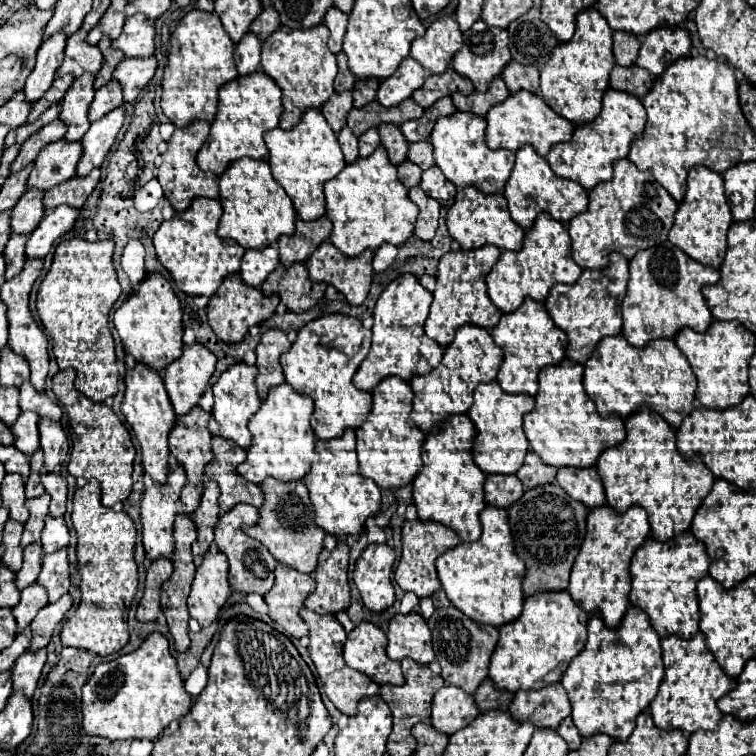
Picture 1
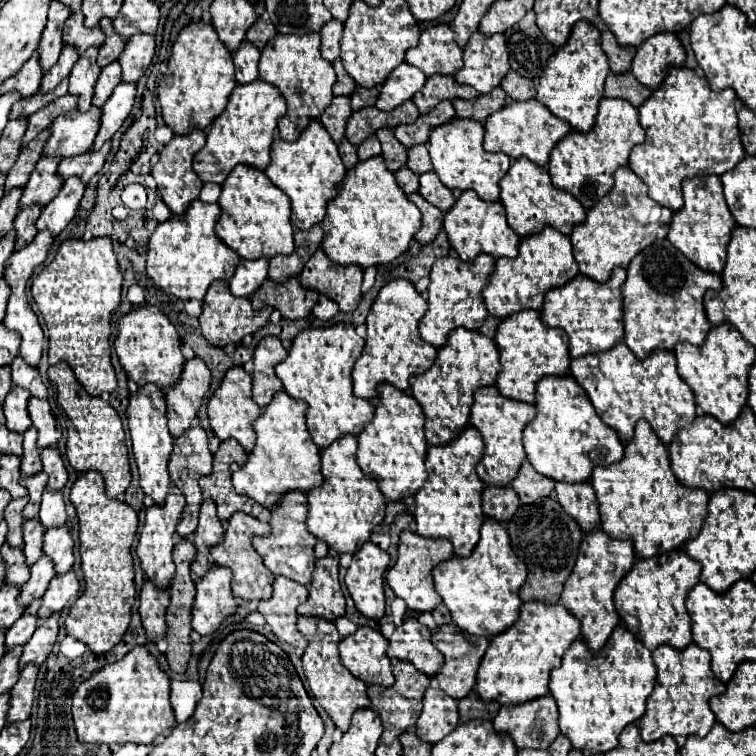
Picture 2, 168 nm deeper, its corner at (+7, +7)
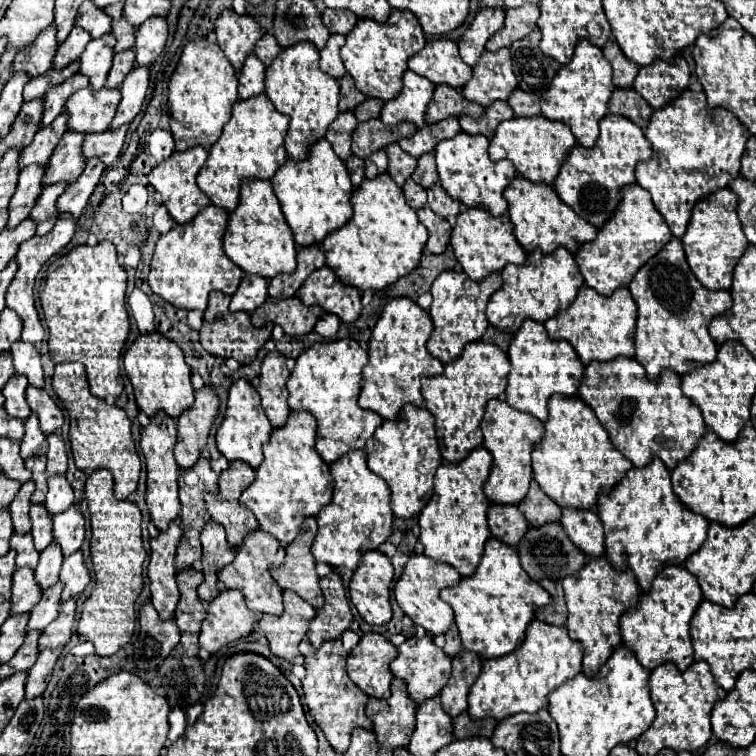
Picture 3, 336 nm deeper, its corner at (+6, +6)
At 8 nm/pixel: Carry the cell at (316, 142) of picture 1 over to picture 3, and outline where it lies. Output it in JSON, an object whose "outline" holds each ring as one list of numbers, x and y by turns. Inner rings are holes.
{"outline":[[317,141,311,147,307,161,287,161,279,173,271,179,273,191,281,203,283,215,295,235,295,243,299,247,305,245,321,245,323,239,335,229,343,227,353,217,351,195,353,185,345,163,339,161,329,141]]}

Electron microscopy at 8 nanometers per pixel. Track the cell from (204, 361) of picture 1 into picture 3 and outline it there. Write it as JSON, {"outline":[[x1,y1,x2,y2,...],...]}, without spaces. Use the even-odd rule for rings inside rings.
{"outline":[[203,387,195,393,195,405,177,421,179,441,175,445,175,461,181,469,191,469,201,457,209,431,219,411,219,399,213,387]]}

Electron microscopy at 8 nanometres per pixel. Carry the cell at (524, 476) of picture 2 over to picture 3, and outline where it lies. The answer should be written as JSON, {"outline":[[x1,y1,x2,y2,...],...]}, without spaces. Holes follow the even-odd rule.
{"outline":[[535,481,531,483,527,497,523,499,523,505,519,505,519,511,525,515,525,519,533,527,561,521,561,509,555,505,555,501,551,501,545,493,541,493,541,489,539,489,539,485,535,485]]}

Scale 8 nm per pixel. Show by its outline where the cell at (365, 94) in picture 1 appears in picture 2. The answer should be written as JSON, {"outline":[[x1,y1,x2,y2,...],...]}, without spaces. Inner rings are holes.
{"outline":[[358,86,352,92,352,96,350,96,352,110,360,110,364,106,374,106,374,100,378,98,378,92,380,92,378,86,374,86,374,88,362,88,362,86]]}

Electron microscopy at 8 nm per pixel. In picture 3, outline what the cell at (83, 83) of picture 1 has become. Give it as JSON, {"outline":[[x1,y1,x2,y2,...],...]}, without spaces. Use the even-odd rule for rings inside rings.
{"outline":[[105,33,99,39,91,39,81,55,81,73,89,77,89,85,93,89,101,89,105,85,115,55,113,47,115,47,113,33]]}

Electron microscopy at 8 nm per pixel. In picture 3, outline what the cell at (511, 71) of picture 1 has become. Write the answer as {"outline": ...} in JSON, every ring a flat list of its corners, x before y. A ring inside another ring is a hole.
{"outline":[[515,89,515,93,511,93,507,103,513,107,517,117,535,117,535,115,541,115,539,97,535,93,525,93,521,89]]}

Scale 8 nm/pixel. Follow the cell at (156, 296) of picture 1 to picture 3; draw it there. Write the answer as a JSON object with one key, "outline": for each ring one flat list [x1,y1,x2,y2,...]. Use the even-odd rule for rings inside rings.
{"outline":[[161,333,139,335,137,341,127,349,123,365,135,389,137,405,147,417,155,417,159,411,169,417,179,417,183,411,191,409,195,401,191,387,191,369,185,363,183,351,173,345,173,341,161,337]]}

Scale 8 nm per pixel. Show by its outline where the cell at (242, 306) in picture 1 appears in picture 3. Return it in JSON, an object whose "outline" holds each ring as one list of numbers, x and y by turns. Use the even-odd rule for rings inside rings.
{"outline":[[215,291,211,293,209,297,209,307,205,311,205,317,203,317,203,327,199,331,201,335,201,345,207,353,215,355,215,357,223,357,223,359,235,359,239,361,241,365,249,365,255,357,257,357,257,351,271,339,271,331,273,331,273,325,265,325,261,329,253,327,251,321,249,321,249,315,247,313,231,313,229,311,229,301,231,297]]}

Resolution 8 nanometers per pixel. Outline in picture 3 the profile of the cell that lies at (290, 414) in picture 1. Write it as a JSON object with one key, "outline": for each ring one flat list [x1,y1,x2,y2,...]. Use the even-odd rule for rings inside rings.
{"outline":[[291,413,287,425,273,429,269,445,263,449,263,463,255,471,255,481,239,499,259,521,259,529,273,535,283,547,299,535,303,519,315,517,321,507,331,503,333,477,329,465,315,451,317,421,311,413]]}

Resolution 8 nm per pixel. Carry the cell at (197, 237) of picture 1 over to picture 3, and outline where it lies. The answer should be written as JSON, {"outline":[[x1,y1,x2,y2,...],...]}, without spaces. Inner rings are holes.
{"outline":[[209,205,201,209,201,213,187,225,177,225,169,233,161,235,151,259,149,271,151,291,163,297,173,307,187,311,191,309,205,311,211,291,233,295,243,279,243,271,223,251,221,239,225,235,227,219,229,213,225,209]]}

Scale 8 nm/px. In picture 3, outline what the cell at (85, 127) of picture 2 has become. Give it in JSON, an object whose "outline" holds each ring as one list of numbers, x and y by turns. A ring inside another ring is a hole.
{"outline":[[91,87,79,89,77,93,73,93,69,97,69,101,65,105,65,109,69,113,69,129,79,131,79,133,101,133,103,129,109,129,119,101,121,101,119,89,107,89,107,87,103,87,99,91,93,91]]}

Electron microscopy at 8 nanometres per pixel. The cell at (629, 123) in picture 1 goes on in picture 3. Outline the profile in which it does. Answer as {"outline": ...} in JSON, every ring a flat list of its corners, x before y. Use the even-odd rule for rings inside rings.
{"outline":[[609,113,601,121,601,133,595,147,583,149,577,145,563,163,553,187,565,205,569,205,581,219,601,229,615,213,621,201,621,189,635,183,637,163,647,159,651,159,651,143,643,131,637,125,631,125,627,117]]}

